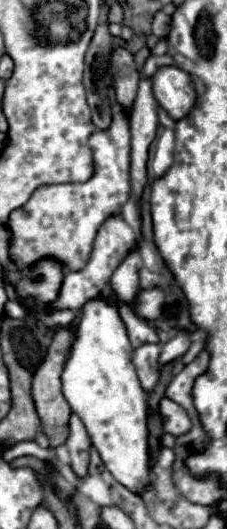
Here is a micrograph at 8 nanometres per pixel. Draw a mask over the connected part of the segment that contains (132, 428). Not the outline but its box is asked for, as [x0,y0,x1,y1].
[61,285,149,493]

